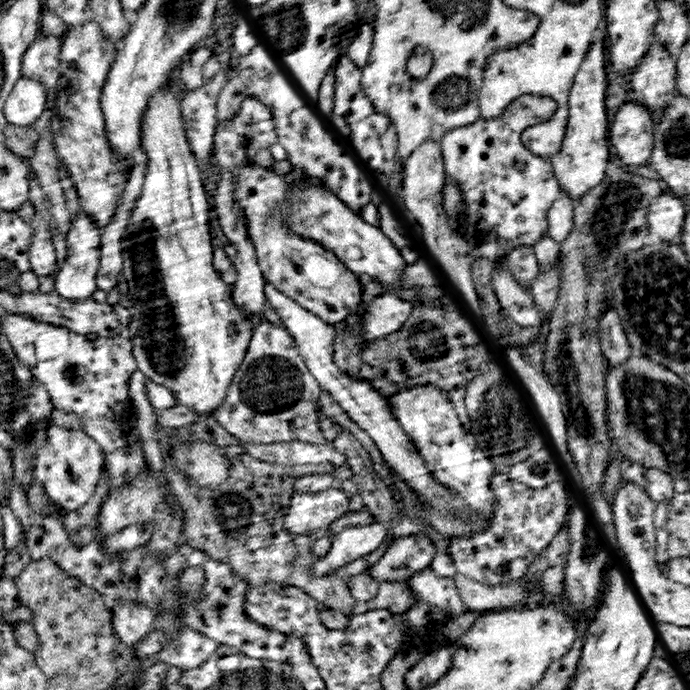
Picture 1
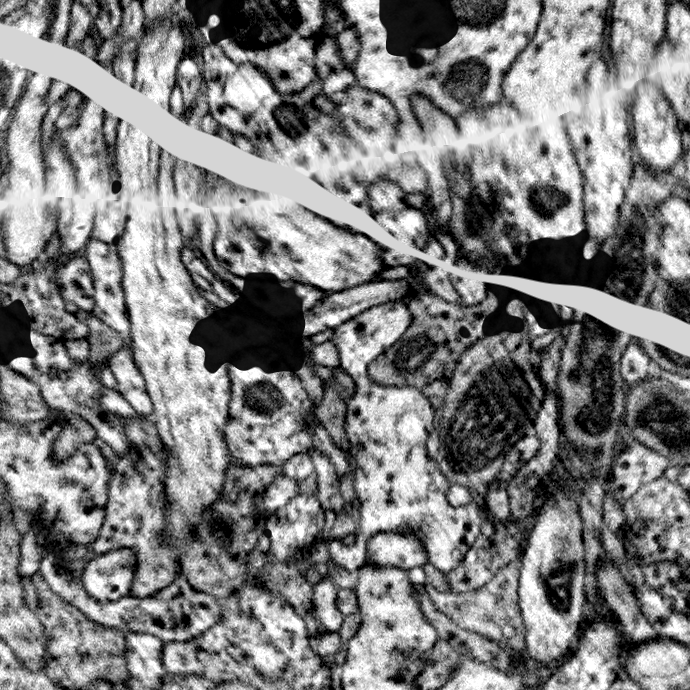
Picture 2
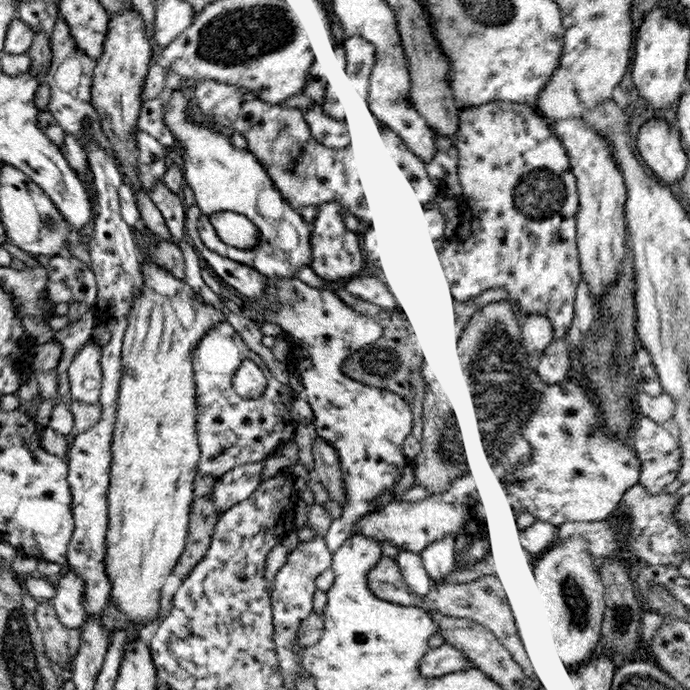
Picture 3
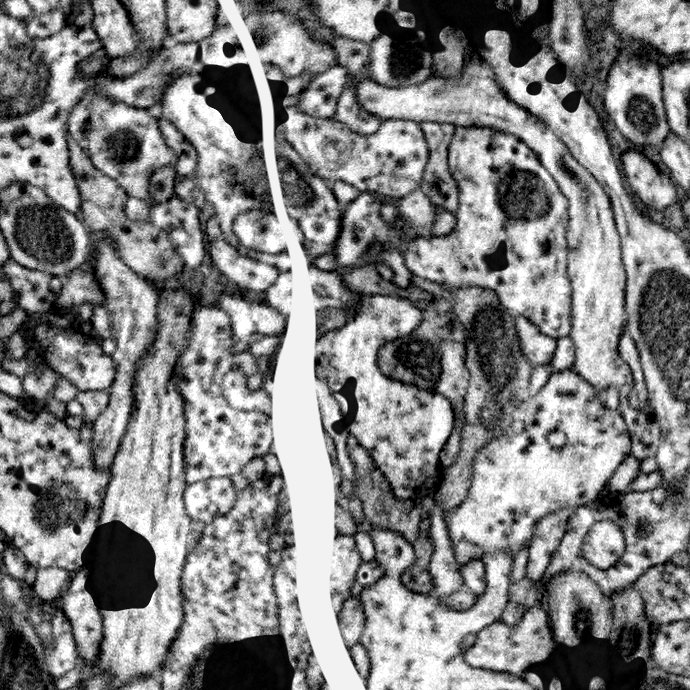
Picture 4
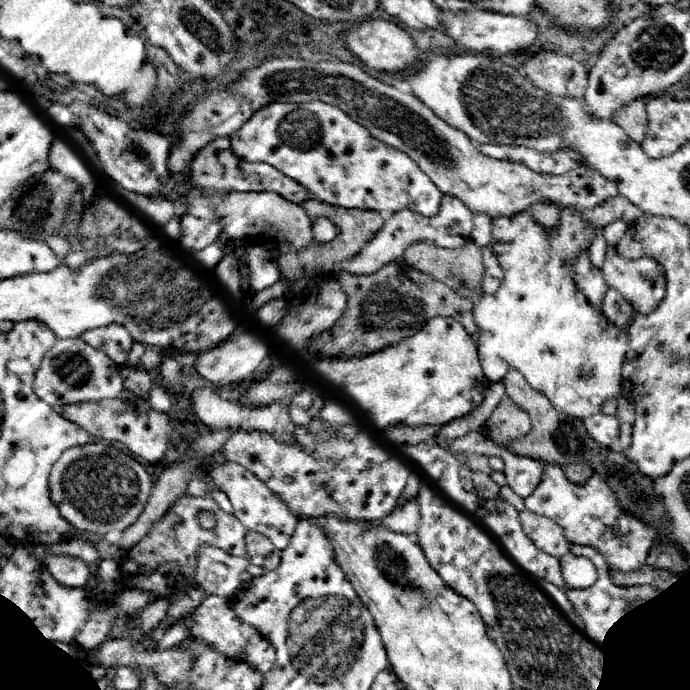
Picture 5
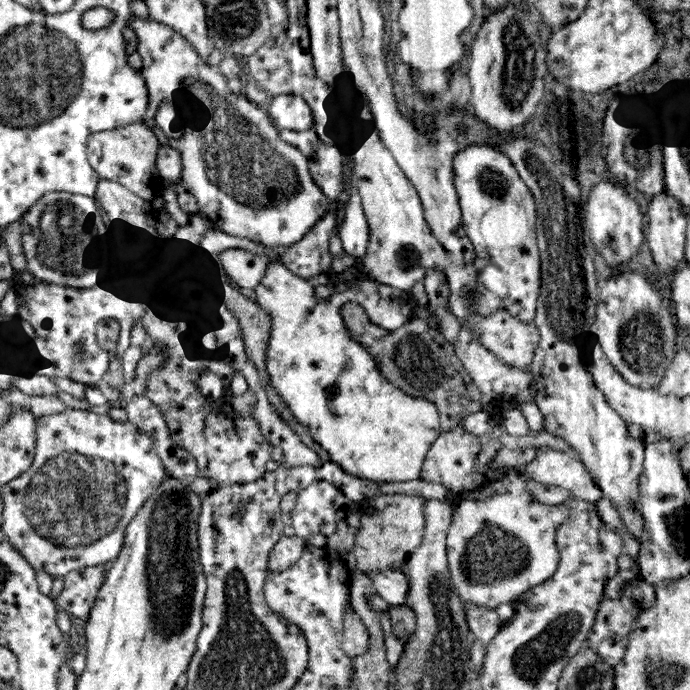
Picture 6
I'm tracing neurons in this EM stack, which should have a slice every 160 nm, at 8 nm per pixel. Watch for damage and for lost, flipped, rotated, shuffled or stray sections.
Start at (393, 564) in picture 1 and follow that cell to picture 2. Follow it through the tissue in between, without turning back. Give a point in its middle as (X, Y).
(406, 551)

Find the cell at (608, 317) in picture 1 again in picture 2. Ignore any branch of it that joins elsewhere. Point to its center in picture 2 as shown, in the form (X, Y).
(635, 364)

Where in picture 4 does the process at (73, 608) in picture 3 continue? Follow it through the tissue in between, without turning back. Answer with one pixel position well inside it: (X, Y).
(64, 651)

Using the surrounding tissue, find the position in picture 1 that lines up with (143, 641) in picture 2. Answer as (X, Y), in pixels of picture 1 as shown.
(141, 629)

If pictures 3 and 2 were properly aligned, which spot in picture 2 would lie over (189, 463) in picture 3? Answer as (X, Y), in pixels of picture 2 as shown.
(223, 468)

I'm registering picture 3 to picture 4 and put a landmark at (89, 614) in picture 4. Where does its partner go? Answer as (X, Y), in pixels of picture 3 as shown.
(90, 613)

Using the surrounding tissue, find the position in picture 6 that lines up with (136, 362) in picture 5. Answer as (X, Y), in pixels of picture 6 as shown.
(181, 189)

